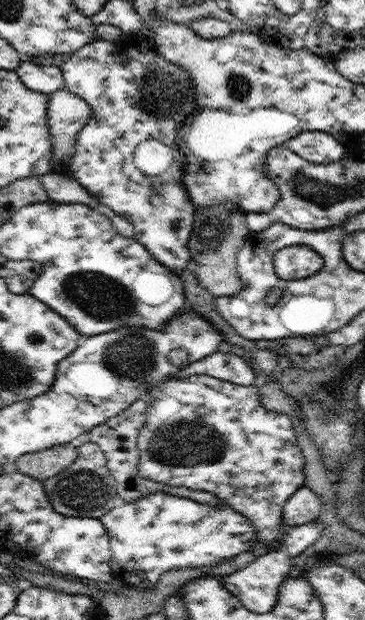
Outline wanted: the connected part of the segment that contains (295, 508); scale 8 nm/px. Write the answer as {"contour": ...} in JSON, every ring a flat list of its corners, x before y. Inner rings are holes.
{"contour":[[301,486,283,506,282,521,289,526,315,522,324,510,324,501,307,486]]}

